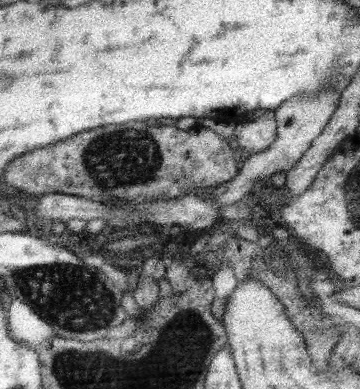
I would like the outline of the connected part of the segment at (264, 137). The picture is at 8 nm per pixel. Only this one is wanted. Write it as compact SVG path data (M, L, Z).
M264 110L264 116L253 121L239 121L234 132L236 141L242 150L248 153L260 153L268 144L276 140L276 124L272 110Z

